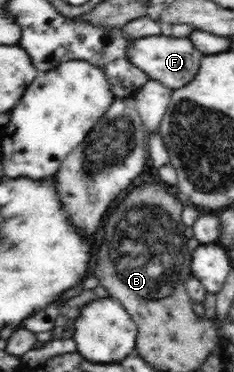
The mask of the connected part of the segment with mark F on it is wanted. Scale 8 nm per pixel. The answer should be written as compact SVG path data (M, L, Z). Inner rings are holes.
M160 34L136 41L132 40L126 51L126 56L137 68L145 71L150 80L159 81L171 90L177 90L181 86L188 85L196 77L201 59L205 54L194 47L190 37L180 38L174 37L174 35L166 37Z

